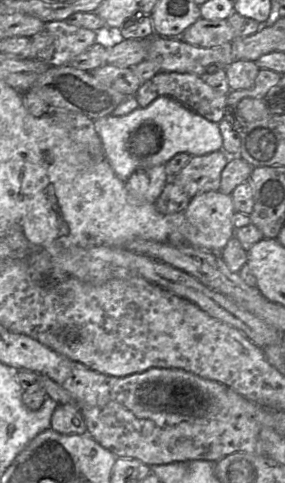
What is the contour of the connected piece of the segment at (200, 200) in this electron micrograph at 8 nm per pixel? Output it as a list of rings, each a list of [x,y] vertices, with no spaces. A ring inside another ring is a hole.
[[[220,190],[209,191],[190,199],[184,210],[190,224],[190,244],[220,253],[234,236],[232,197]]]

